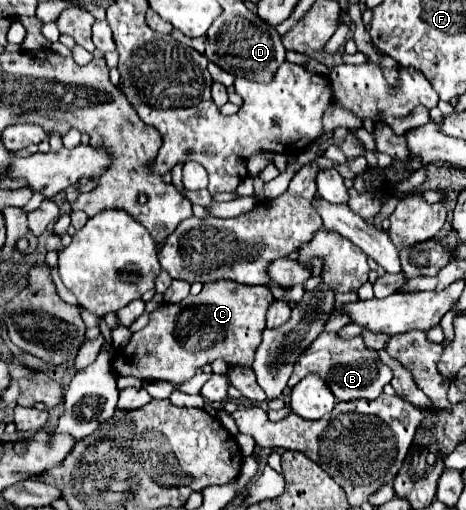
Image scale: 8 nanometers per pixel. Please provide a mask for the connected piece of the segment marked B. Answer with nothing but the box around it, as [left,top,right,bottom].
[288,332,392,402]

